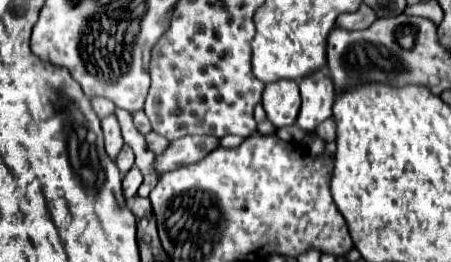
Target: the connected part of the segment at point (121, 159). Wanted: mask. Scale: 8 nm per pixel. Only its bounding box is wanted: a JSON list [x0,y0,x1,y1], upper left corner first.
[115,144,135,174]

